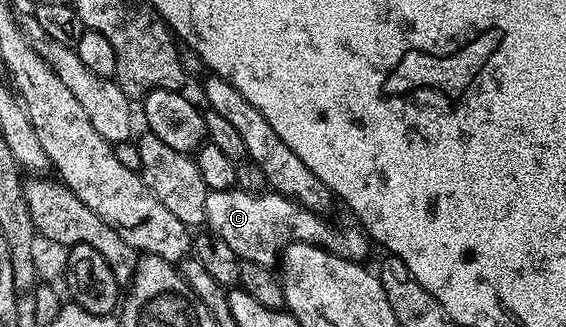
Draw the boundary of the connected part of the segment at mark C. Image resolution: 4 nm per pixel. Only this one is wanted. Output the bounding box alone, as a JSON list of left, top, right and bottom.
[206,187,372,267]

